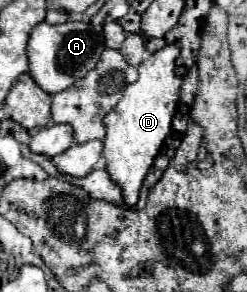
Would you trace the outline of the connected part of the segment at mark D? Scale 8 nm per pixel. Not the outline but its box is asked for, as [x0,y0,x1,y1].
[103,45,181,205]

